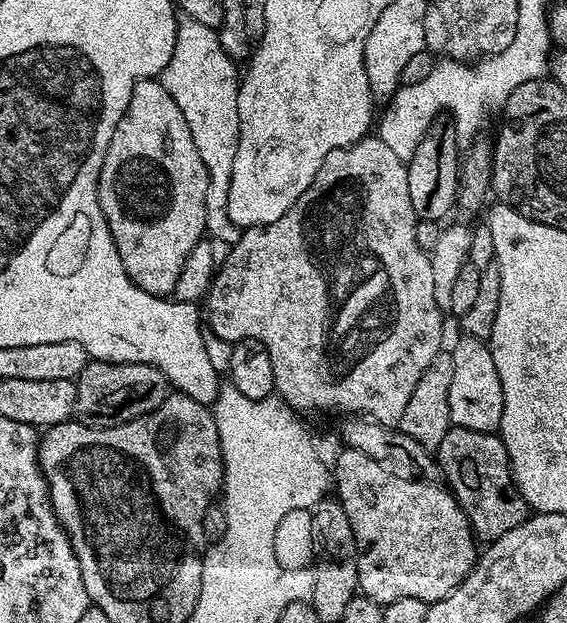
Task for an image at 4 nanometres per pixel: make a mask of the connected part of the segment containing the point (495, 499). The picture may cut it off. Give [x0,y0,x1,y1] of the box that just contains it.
[437,425,529,541]

